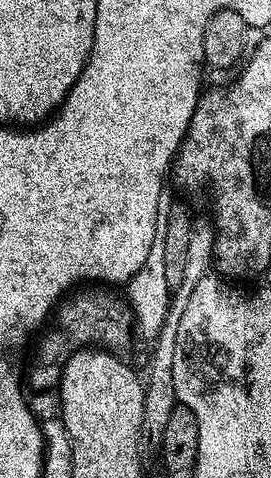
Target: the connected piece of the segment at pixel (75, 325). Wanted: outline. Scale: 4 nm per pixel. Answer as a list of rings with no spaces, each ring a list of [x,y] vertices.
[[[97,289],[94,295],[77,295],[74,299],[66,298],[56,312],[57,328],[49,335],[49,348],[33,363],[27,375],[27,383],[37,391],[49,391],[61,381],[61,369],[66,359],[78,349],[92,347],[107,351],[124,359],[132,360],[133,355],[133,318],[135,312],[124,298],[117,295],[104,295],[104,290]]]

